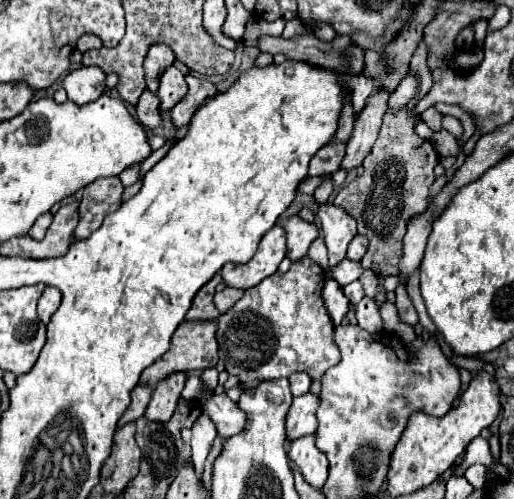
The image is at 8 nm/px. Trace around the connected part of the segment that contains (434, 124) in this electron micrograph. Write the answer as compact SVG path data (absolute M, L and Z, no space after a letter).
M428 108L428 110L424 110L424 112L420 114L420 118L422 118L434 132L442 130L442 114L440 114L436 108Z

